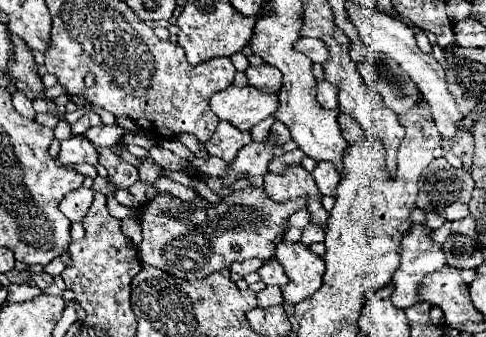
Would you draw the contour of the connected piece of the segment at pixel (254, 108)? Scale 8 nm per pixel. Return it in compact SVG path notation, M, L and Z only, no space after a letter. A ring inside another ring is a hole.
M230 85L212 95L210 109L238 129L250 131L278 109L278 93L266 93L262 89L254 89L252 85L242 89Z

